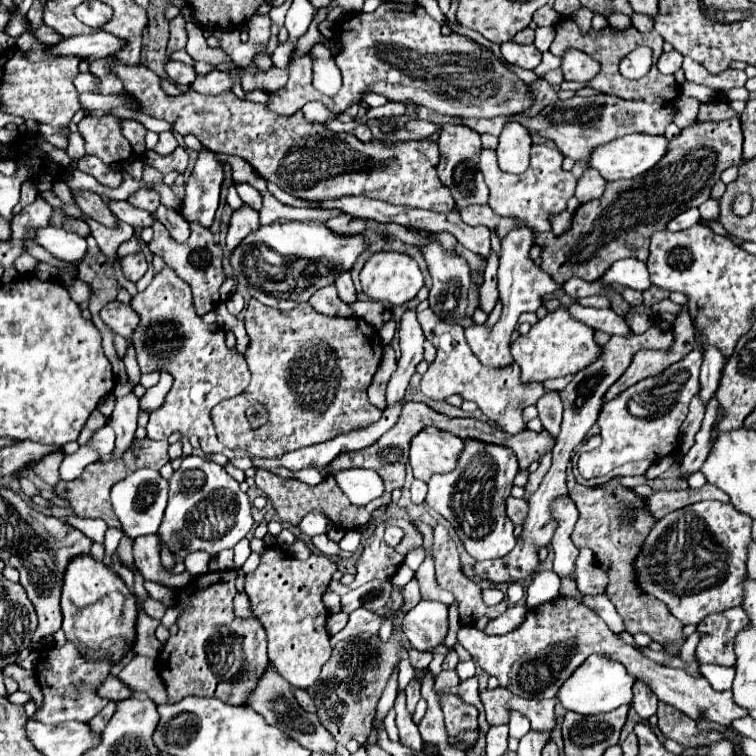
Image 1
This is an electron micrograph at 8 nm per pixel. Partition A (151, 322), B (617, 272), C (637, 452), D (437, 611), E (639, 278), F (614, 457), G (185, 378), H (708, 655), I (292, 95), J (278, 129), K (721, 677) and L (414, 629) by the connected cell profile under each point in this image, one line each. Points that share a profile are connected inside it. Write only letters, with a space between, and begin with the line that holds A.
A G
B E
C F
D L
H
I
J
K

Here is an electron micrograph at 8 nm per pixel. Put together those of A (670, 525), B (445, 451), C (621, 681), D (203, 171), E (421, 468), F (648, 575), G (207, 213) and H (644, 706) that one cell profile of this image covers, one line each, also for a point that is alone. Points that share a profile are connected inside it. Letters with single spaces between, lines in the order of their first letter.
A F
B E
C
D G
H

